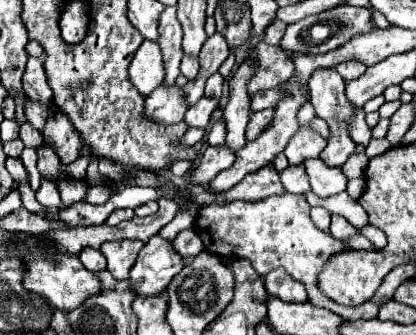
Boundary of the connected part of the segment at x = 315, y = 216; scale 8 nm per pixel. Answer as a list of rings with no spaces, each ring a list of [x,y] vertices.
[[[311,208],[311,220],[315,222],[315,226],[317,226],[319,230],[323,230],[325,234],[329,234],[331,214],[329,214],[325,208]]]

